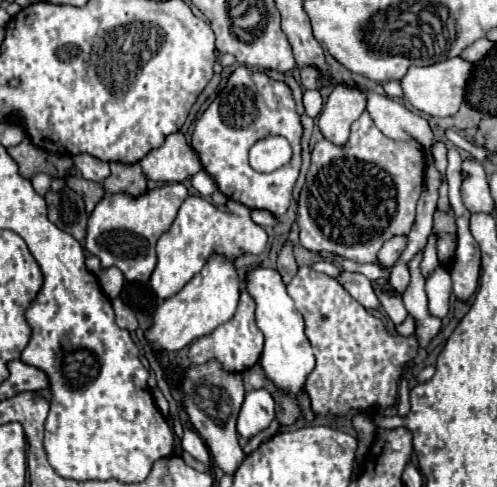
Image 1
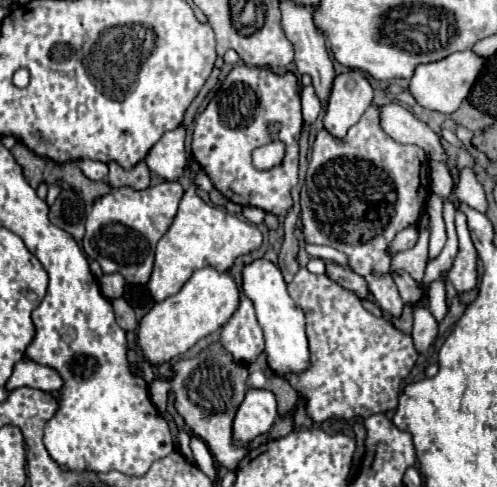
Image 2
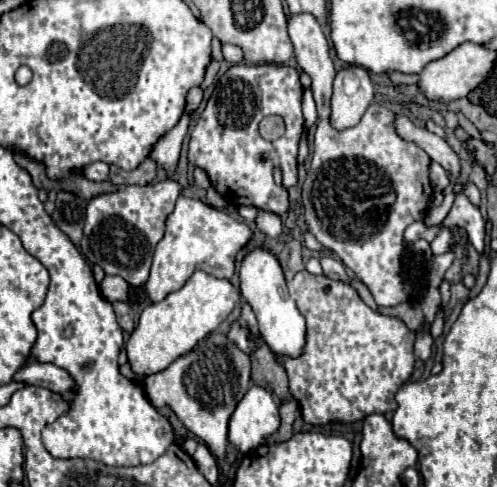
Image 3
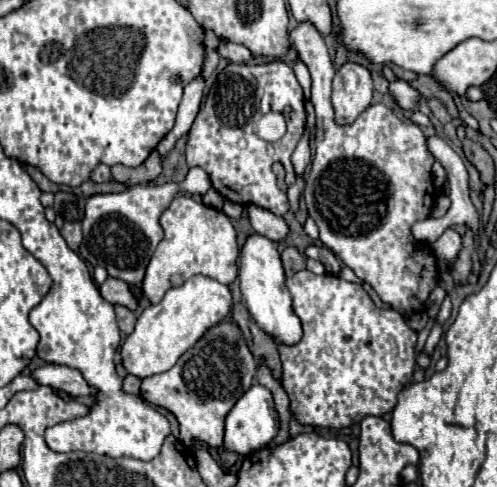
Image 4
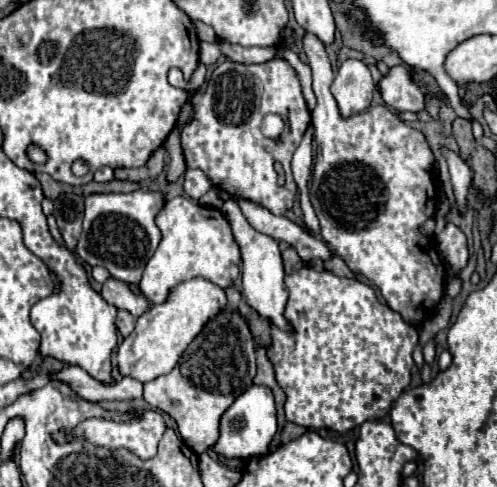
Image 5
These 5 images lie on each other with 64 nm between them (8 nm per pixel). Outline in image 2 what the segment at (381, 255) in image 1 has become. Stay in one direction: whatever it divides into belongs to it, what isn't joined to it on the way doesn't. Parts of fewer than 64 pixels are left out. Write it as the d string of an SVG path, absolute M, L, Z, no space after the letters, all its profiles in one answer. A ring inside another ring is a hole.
M408 226L394 238L394 242L390 244L390 252L400 252L406 248L412 248L416 244L416 240L418 240L418 226Z

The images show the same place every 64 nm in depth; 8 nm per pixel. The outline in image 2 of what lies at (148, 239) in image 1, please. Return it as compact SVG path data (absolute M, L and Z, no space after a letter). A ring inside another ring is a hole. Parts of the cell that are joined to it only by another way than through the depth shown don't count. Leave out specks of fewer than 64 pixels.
M160 182L146 190L118 188L92 204L86 218L86 234L82 240L88 260L96 260L104 274L122 274L128 284L146 284L154 264L156 242L168 230L184 190L178 182Z

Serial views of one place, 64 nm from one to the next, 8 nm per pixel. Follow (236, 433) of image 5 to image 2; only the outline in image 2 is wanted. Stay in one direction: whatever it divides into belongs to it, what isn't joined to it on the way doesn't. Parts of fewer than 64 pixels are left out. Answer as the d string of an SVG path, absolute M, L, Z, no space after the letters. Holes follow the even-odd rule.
M250 388L232 424L234 438L242 444L250 444L256 436L266 434L274 426L276 418L278 418L278 410L276 410L274 394L270 390Z

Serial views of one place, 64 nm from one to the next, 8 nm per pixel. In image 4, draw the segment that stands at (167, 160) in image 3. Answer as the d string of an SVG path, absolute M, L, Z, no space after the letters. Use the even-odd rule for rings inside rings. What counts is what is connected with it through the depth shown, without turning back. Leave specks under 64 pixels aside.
M202 74L196 76L190 84L184 86L180 110L178 110L178 116L176 116L176 124L174 124L174 128L164 136L164 140L156 146L156 150L158 150L162 156L164 156L166 152L170 152L170 150L174 148L176 140L190 130L190 126L192 126L192 122L194 122L194 118L196 118L196 114L198 114L198 108L200 108L202 90L204 90L204 78L202 78Z

